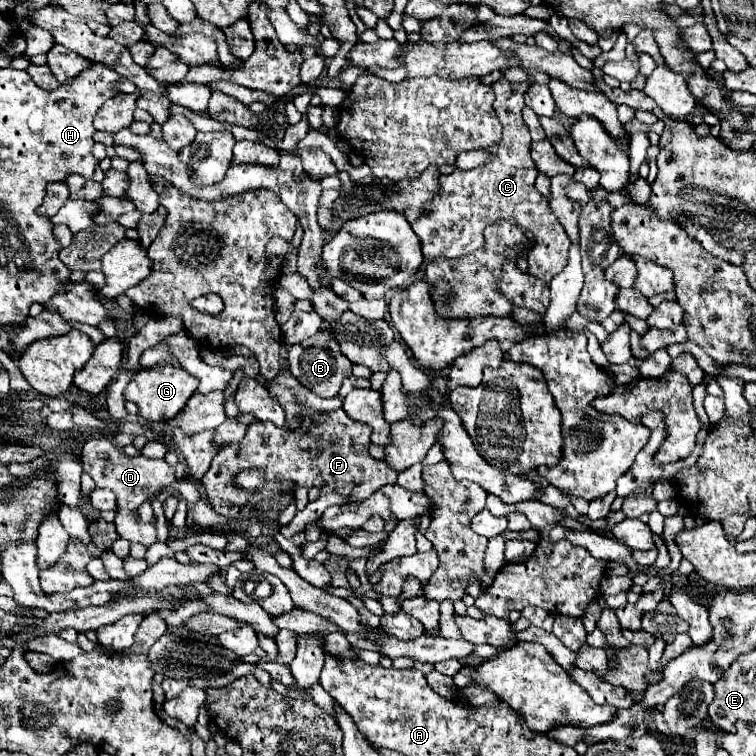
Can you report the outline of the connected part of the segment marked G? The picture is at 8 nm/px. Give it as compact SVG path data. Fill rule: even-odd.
M156 365L150 369L142 369L134 375L134 379L130 381L130 385L124 391L124 397L128 401L134 401L140 409L140 415L150 421L150 423L166 423L170 419L174 419L188 403L188 399L192 397L192 393L198 389L198 381L194 377L190 377L190 373L186 373L182 367L174 367L174 365Z

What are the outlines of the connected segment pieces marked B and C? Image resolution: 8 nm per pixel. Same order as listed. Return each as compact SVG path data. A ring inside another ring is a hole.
M320 329L310 339L304 339L302 343L290 345L288 359L290 359L292 375L302 385L306 385L310 391L314 391L318 397L336 397L342 381L352 375L352 361L340 351L340 345L334 337L334 331L330 331L330 329Z
M498 79L492 85L496 95L494 111L504 125L502 141L494 145L494 149L488 149L496 157L482 167L442 175L438 197L434 197L430 205L426 205L426 209L430 211L428 217L422 217L412 225L422 241L426 261L432 261L434 257L458 259L470 255L476 249L482 249L484 229L488 225L494 225L498 219L506 219L516 227L534 233L536 247L528 255L530 275L542 279L544 283L550 283L550 279L566 267L570 239L556 215L550 211L548 199L534 185L538 169L530 155L532 139L526 123L522 121L524 93L528 87L530 83L510 83L506 79Z

